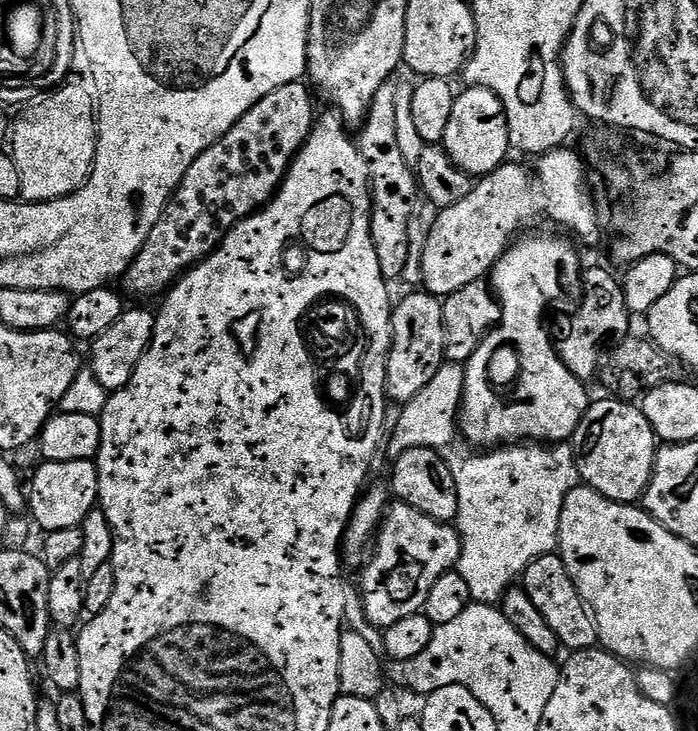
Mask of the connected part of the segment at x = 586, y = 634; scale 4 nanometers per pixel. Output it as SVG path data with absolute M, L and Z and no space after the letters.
M559 554L543 556L535 560L533 564L524 571L522 587L525 594L538 606L542 618L558 634L561 645L572 652L581 652L587 648L595 648L598 644L596 635L596 621L592 619L592 613L583 598L578 594L570 574L566 570L564 560Z

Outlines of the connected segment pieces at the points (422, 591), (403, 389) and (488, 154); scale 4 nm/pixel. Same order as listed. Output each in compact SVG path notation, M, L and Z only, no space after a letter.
M396 502L384 513L380 531L374 537L374 547L371 552L372 561L368 565L367 563L363 565L364 577L360 580L358 591L364 602L364 619L383 630L394 626L394 622L402 618L417 615L423 609L434 582L438 582L442 574L453 571L459 565L460 533L452 524L443 524L414 510L409 504Z
M427 290L412 292L392 310L392 349L388 355L388 386L386 396L389 401L403 406L414 394L418 394L430 383L430 378L446 363L444 359L444 323L441 297L431 296Z
M469 86L464 93L461 91L454 102L454 110L450 110L450 123L442 143L452 161L473 178L490 174L505 163L510 153L508 119L498 94L489 88L475 86Z

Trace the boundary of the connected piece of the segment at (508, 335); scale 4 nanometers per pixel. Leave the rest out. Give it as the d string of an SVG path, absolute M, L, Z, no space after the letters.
M544 230L521 235L508 245L502 258L498 258L492 267L490 287L500 302L500 320L491 332L485 334L478 350L474 350L468 363L463 365L464 396L460 400L458 432L480 450L492 450L500 445L515 446L521 442L553 445L571 441L590 403L588 392L584 389L587 388L585 381L578 379L562 362L556 352L554 336L544 325L548 303L559 298L564 284L581 283L582 263L576 253L577 245L567 235L555 236L552 232L540 231Z

